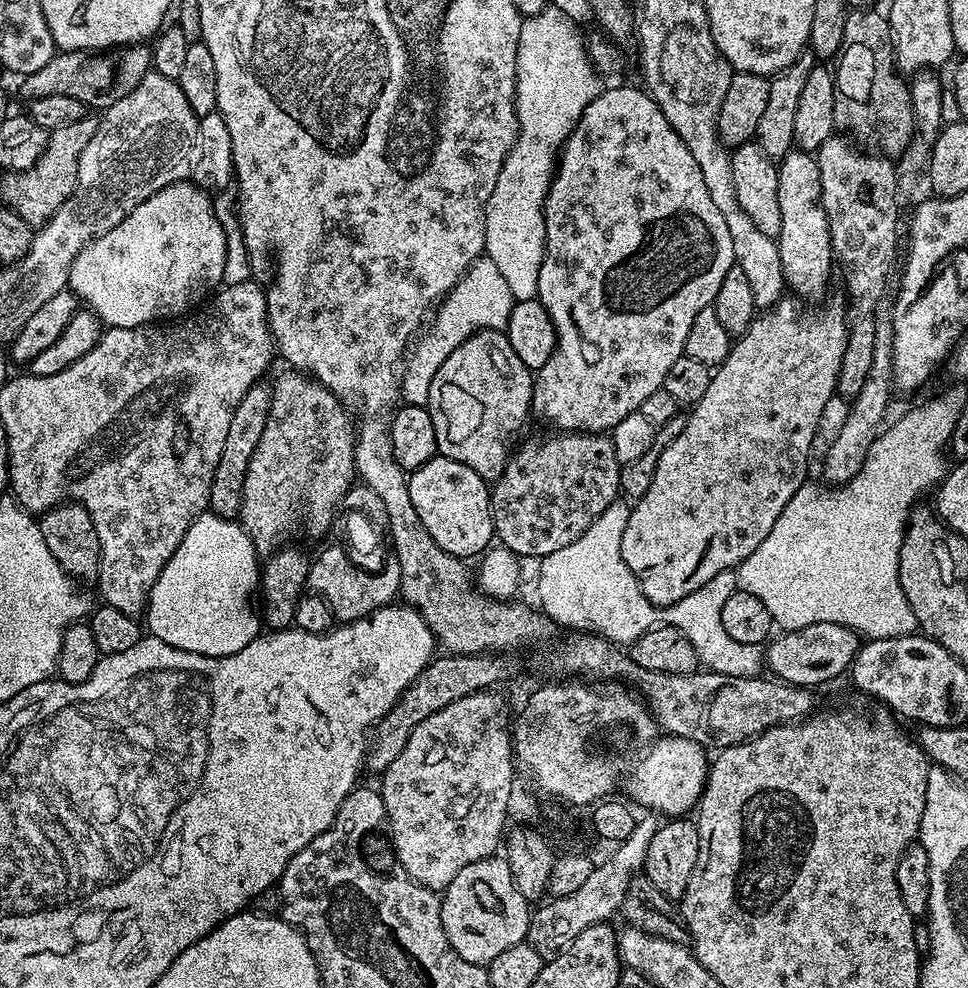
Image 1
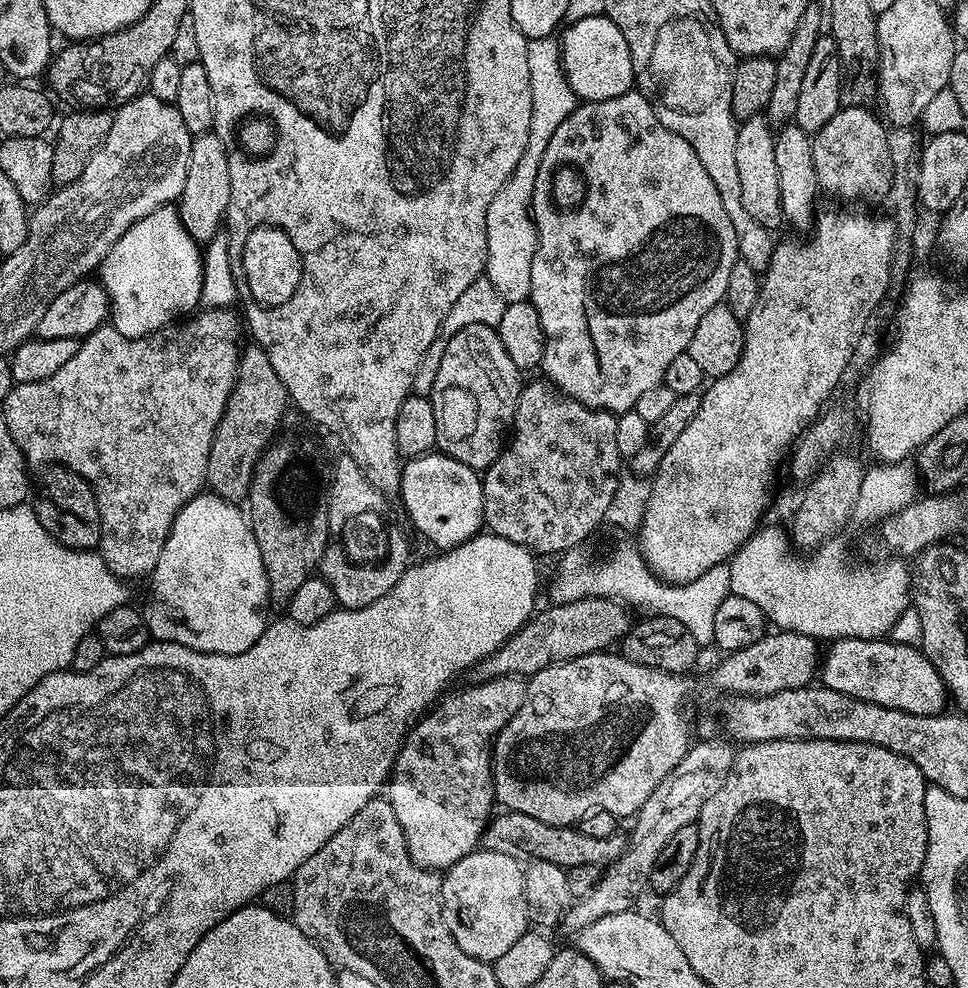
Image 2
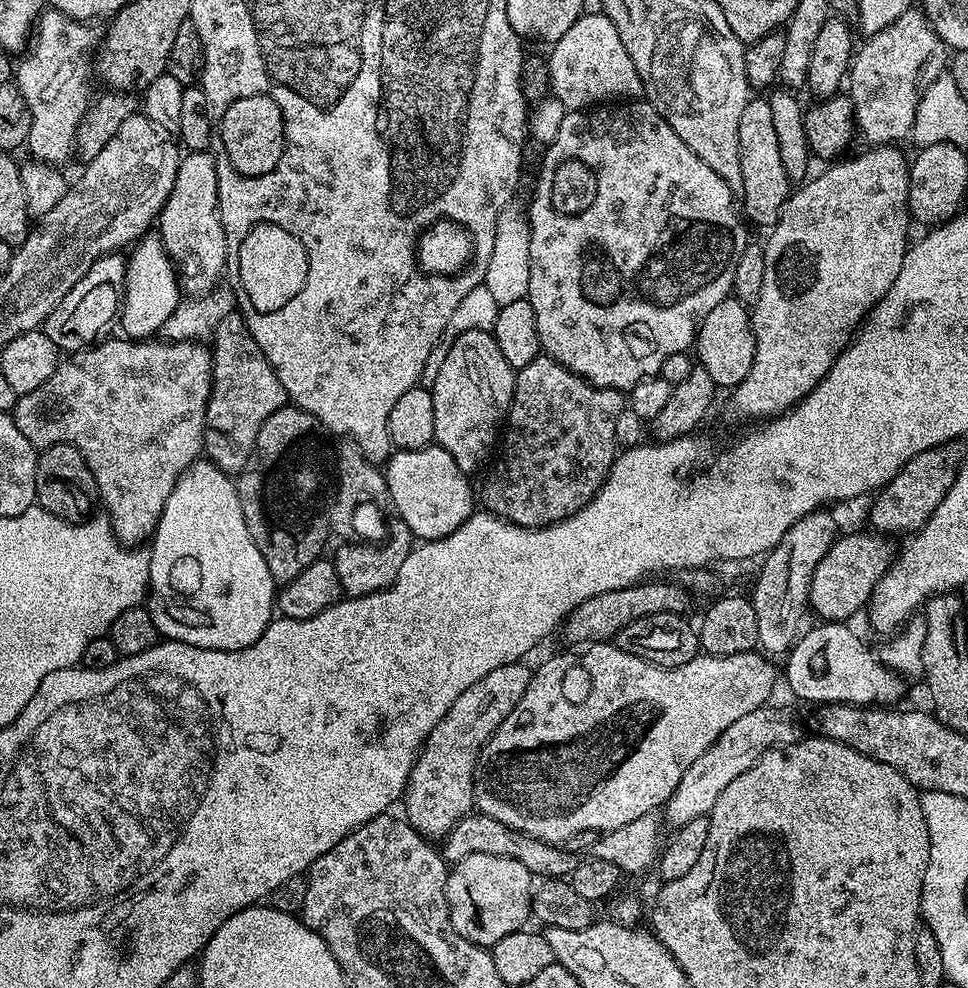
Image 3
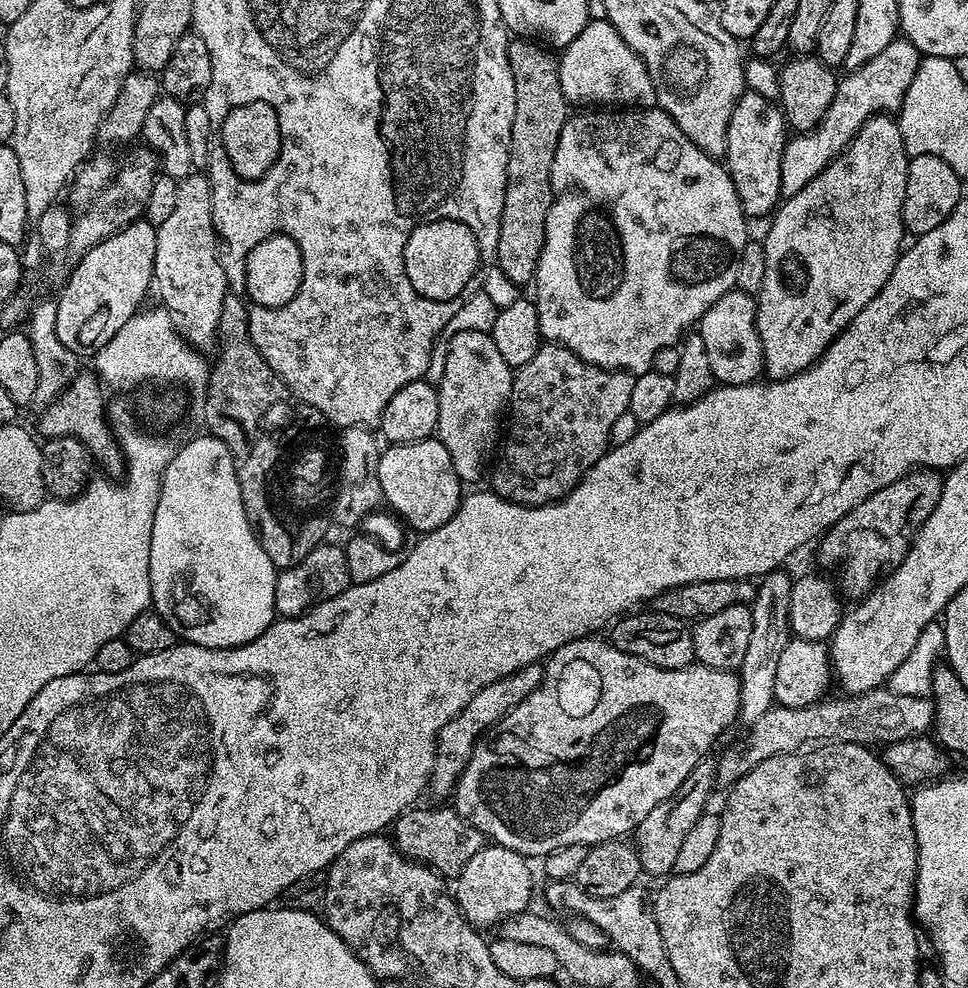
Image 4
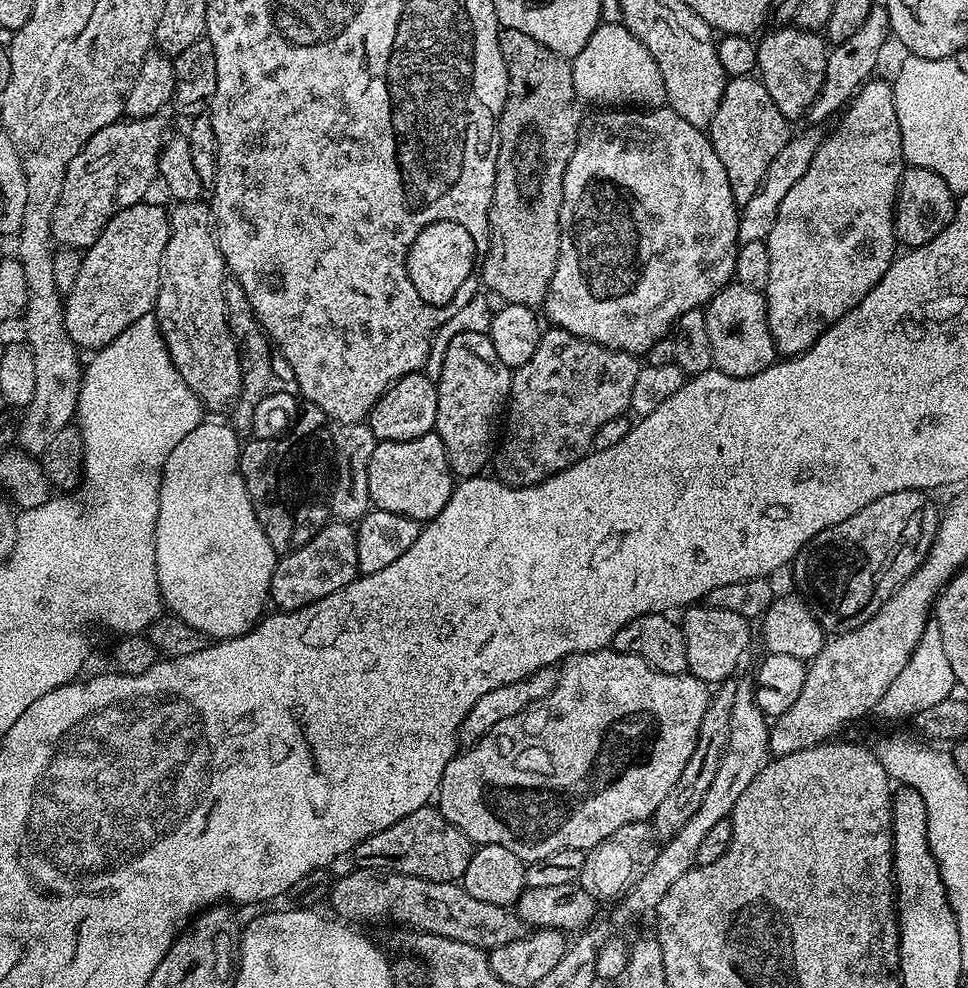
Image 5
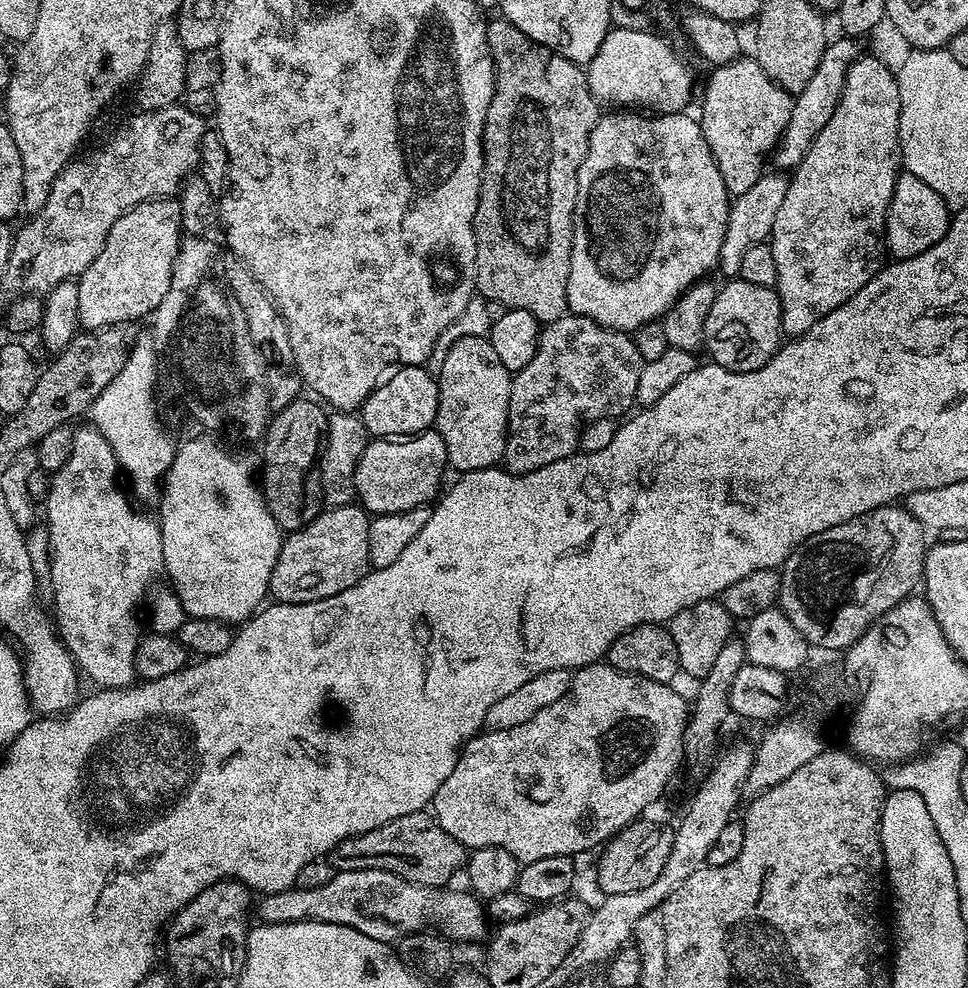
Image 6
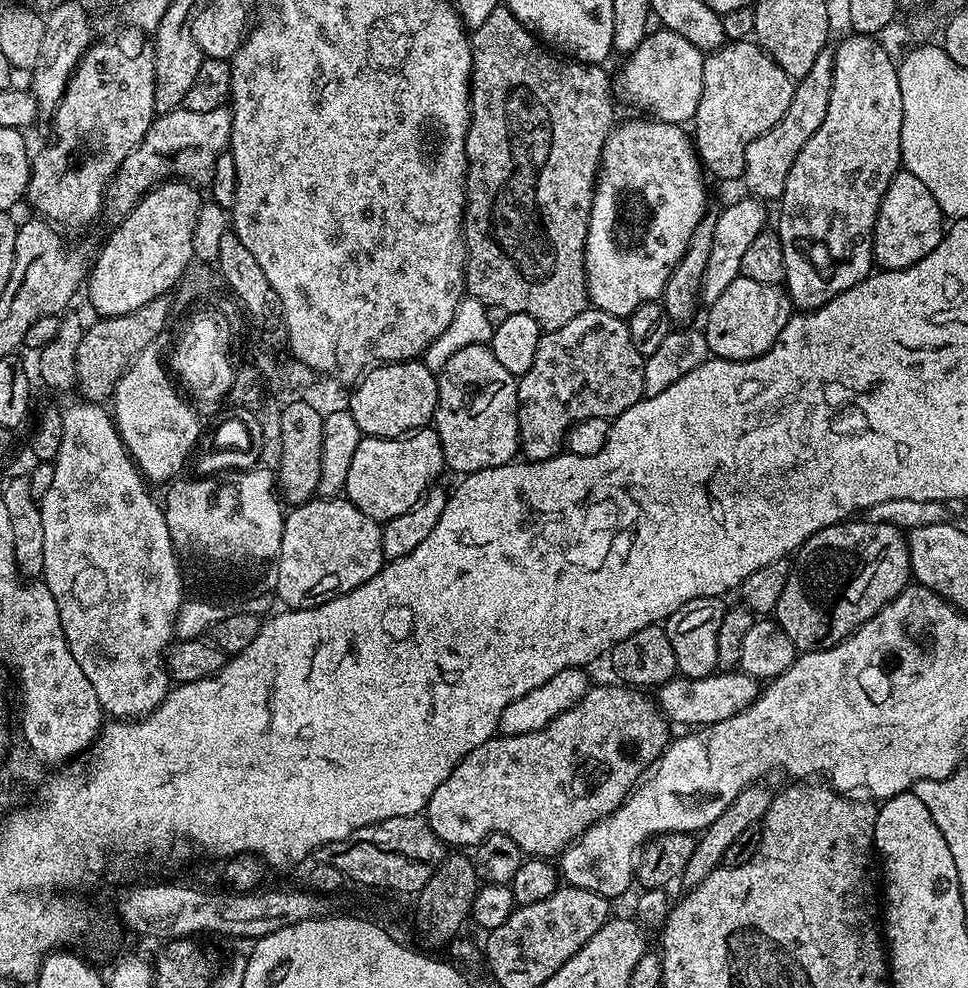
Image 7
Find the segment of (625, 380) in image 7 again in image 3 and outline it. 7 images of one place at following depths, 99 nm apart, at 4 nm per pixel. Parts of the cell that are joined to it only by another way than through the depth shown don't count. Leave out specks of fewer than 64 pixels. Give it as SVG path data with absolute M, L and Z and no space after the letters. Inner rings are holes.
M536 356L530 366L516 372L512 407L506 417L500 457L498 452L496 465L484 480L484 489L478 492L479 499L480 496L484 499L483 507L492 515L501 516L523 528L545 528L578 514L578 510L595 498L617 458L614 426L618 423L618 414L622 414L625 407L626 396L621 389L599 388L551 356Z

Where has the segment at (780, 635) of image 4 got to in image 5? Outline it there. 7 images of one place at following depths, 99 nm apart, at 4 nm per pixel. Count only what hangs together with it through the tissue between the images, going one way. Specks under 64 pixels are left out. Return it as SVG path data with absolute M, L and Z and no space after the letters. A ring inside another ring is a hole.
M737 683L734 694L734 706L730 710L730 738L724 747L722 762L718 762L718 770L714 773L714 782L710 782L710 790L706 790L702 797L702 806L694 810L694 818L678 830L678 834L663 841L660 853L654 858L654 866L646 870L646 875L640 879L638 886L634 886L619 901L618 907L624 916L640 916L643 912L651 913L662 902L662 898L696 864L698 846L702 846L702 838L717 822L729 819L742 793L750 782L760 773L769 759L768 730L769 717L756 705L756 693L751 683Z

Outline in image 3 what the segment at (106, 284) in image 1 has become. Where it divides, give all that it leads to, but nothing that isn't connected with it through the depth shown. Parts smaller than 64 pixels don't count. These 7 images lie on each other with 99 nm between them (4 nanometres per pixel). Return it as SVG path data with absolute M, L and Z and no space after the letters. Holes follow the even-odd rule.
M148 234L135 241L134 247L126 256L124 302L118 317L118 324L124 327L123 335L130 340L147 340L155 337L180 303L180 277L159 235Z

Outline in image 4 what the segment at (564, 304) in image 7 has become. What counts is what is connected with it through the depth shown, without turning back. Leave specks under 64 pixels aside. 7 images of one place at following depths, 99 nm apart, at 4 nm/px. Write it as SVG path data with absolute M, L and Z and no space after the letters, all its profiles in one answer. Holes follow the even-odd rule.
M512 38L508 41L508 57L510 70L514 74L514 130L510 134L510 158L508 159L508 177L506 178L506 198L502 206L502 222L498 230L498 246L495 259L500 260L499 271L508 276L517 286L531 281L536 275L538 258L544 245L544 227L546 214L552 205L552 183L550 170L554 162L554 154L558 150L558 138L562 134L562 126L566 126L570 115L568 99L562 94L560 81L560 61L545 45L527 38Z

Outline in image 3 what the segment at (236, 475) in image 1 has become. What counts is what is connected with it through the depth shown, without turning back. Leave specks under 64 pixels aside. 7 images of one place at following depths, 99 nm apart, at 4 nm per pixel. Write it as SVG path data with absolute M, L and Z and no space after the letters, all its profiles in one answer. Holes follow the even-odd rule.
M239 311L226 314L226 318L222 318L222 322L218 322L216 331L210 340L210 348L212 393L206 406L203 455L213 464L217 464L224 472L239 474L254 450L254 442L258 438L258 430L262 430L262 422L266 422L266 418L270 418L270 414L274 414L279 408L285 407L289 403L290 397L282 386L282 382L278 382L278 374L270 366L266 354L262 354L258 342L254 342Z

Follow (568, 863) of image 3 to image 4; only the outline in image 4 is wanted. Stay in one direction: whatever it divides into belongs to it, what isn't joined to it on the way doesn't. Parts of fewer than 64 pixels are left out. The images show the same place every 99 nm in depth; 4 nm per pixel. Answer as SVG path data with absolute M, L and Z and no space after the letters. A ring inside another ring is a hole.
M413 806L397 818L394 825L394 839L396 849L403 856L433 868L445 878L455 878L460 871L478 854L478 850L486 847L486 837L466 818L457 814L455 807L448 808L420 808Z

